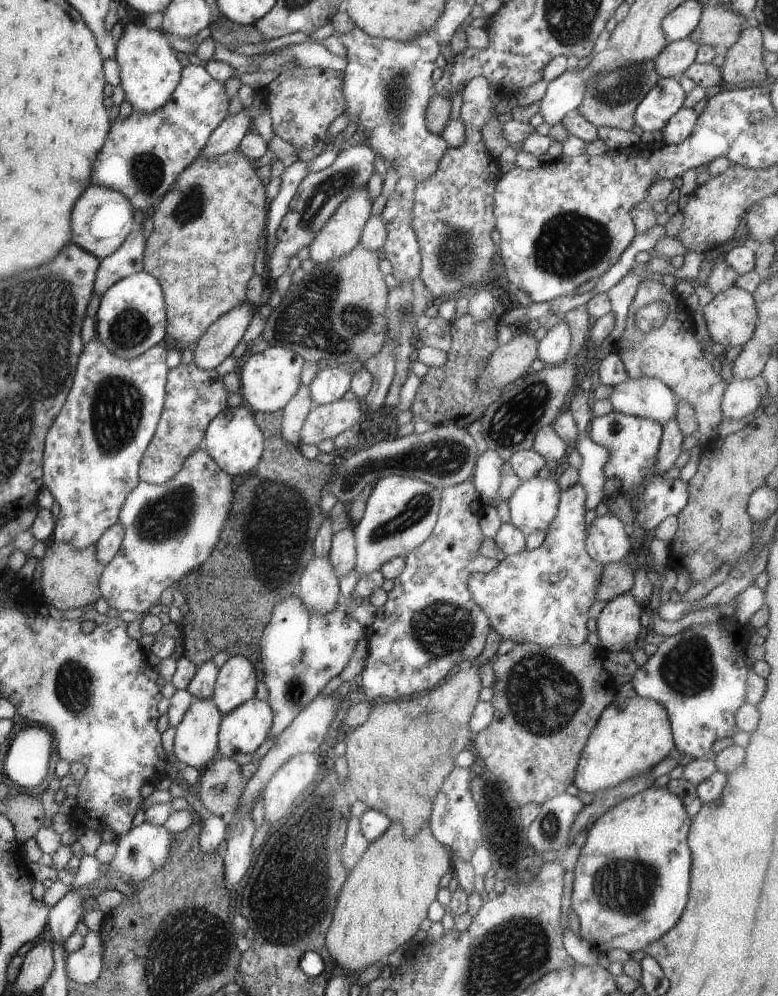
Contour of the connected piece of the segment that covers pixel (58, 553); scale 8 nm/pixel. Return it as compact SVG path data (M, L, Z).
M47 541L44 554L41 557L41 600L57 610L71 610L71 608L88 608L97 598L101 597L99 578L104 564L95 558L95 545L85 548L73 548L63 542Z

